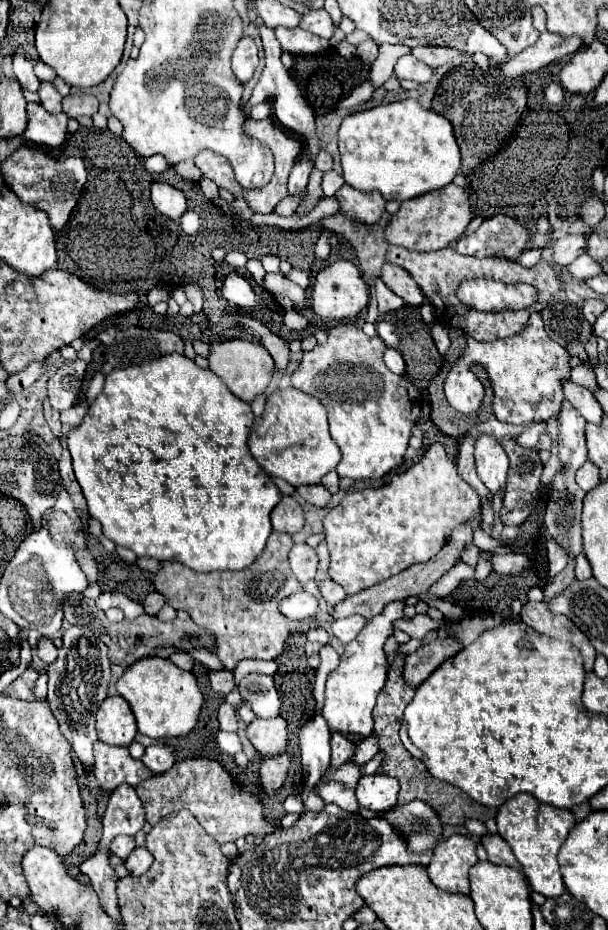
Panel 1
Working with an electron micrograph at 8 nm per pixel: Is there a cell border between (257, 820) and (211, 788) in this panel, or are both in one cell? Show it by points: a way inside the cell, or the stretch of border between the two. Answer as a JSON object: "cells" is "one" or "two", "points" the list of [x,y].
{"cells":"one","points":[[231,808]]}

